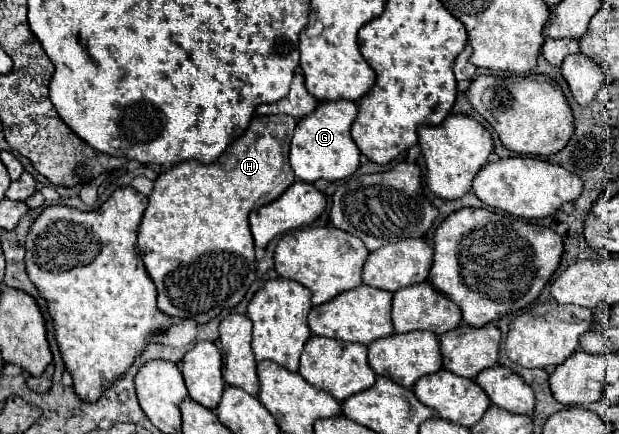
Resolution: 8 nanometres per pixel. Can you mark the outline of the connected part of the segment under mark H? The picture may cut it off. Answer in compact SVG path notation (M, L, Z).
M254 116L244 136L232 142L216 162L200 164L198 160L186 160L154 180L154 190L148 196L148 208L138 228L138 248L146 272L156 284L158 308L164 314L206 324L244 298L256 278L254 240L248 226L248 214L258 206L274 202L294 184L296 176L288 162L288 146L294 128L296 118L292 116Z

